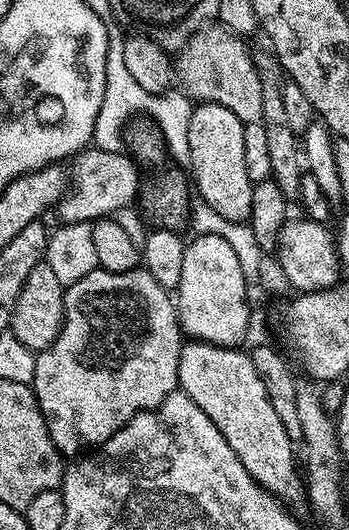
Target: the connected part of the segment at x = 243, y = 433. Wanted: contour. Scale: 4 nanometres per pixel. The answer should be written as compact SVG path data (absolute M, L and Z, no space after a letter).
M186 340L179 355L177 384L180 392L195 399L207 419L219 427L231 451L239 455L239 463L247 467L247 475L281 501L297 505L306 500L307 489L299 472L298 454L297 457L293 454L294 438L283 427L279 415L275 415L275 407L271 407L271 399L267 399L267 387L263 387L263 379L259 379L259 371L255 371L252 356L241 352L245 351Z

